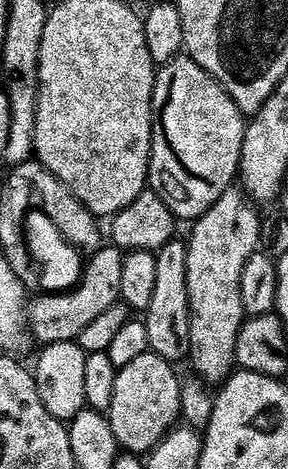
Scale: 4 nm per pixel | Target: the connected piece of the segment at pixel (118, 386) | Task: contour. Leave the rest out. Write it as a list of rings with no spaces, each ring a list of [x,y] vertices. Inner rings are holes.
[[[154,352],[134,354],[125,365],[118,367],[113,380],[111,402],[105,408],[107,421],[115,434],[116,443],[124,451],[148,451],[161,438],[179,409],[180,379],[170,361]]]

